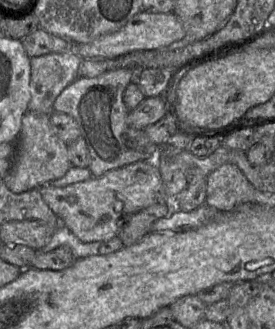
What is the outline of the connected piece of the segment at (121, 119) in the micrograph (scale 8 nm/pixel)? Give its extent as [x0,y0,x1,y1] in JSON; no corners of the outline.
[53,68,157,177]

